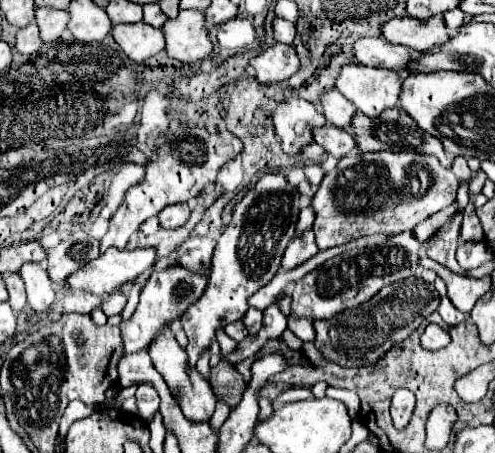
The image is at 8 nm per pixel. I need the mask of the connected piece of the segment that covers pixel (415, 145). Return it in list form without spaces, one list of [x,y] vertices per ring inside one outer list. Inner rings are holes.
[[[388,109],[378,119],[372,119],[372,117],[358,111],[352,119],[352,127],[354,127],[354,139],[356,139],[356,143],[362,151],[396,151],[396,153],[414,151],[414,153],[426,153],[426,155],[438,157],[438,161],[444,167],[452,167],[454,159],[444,153],[444,147],[440,145],[440,139],[432,137],[430,133],[424,133],[404,109]]]

